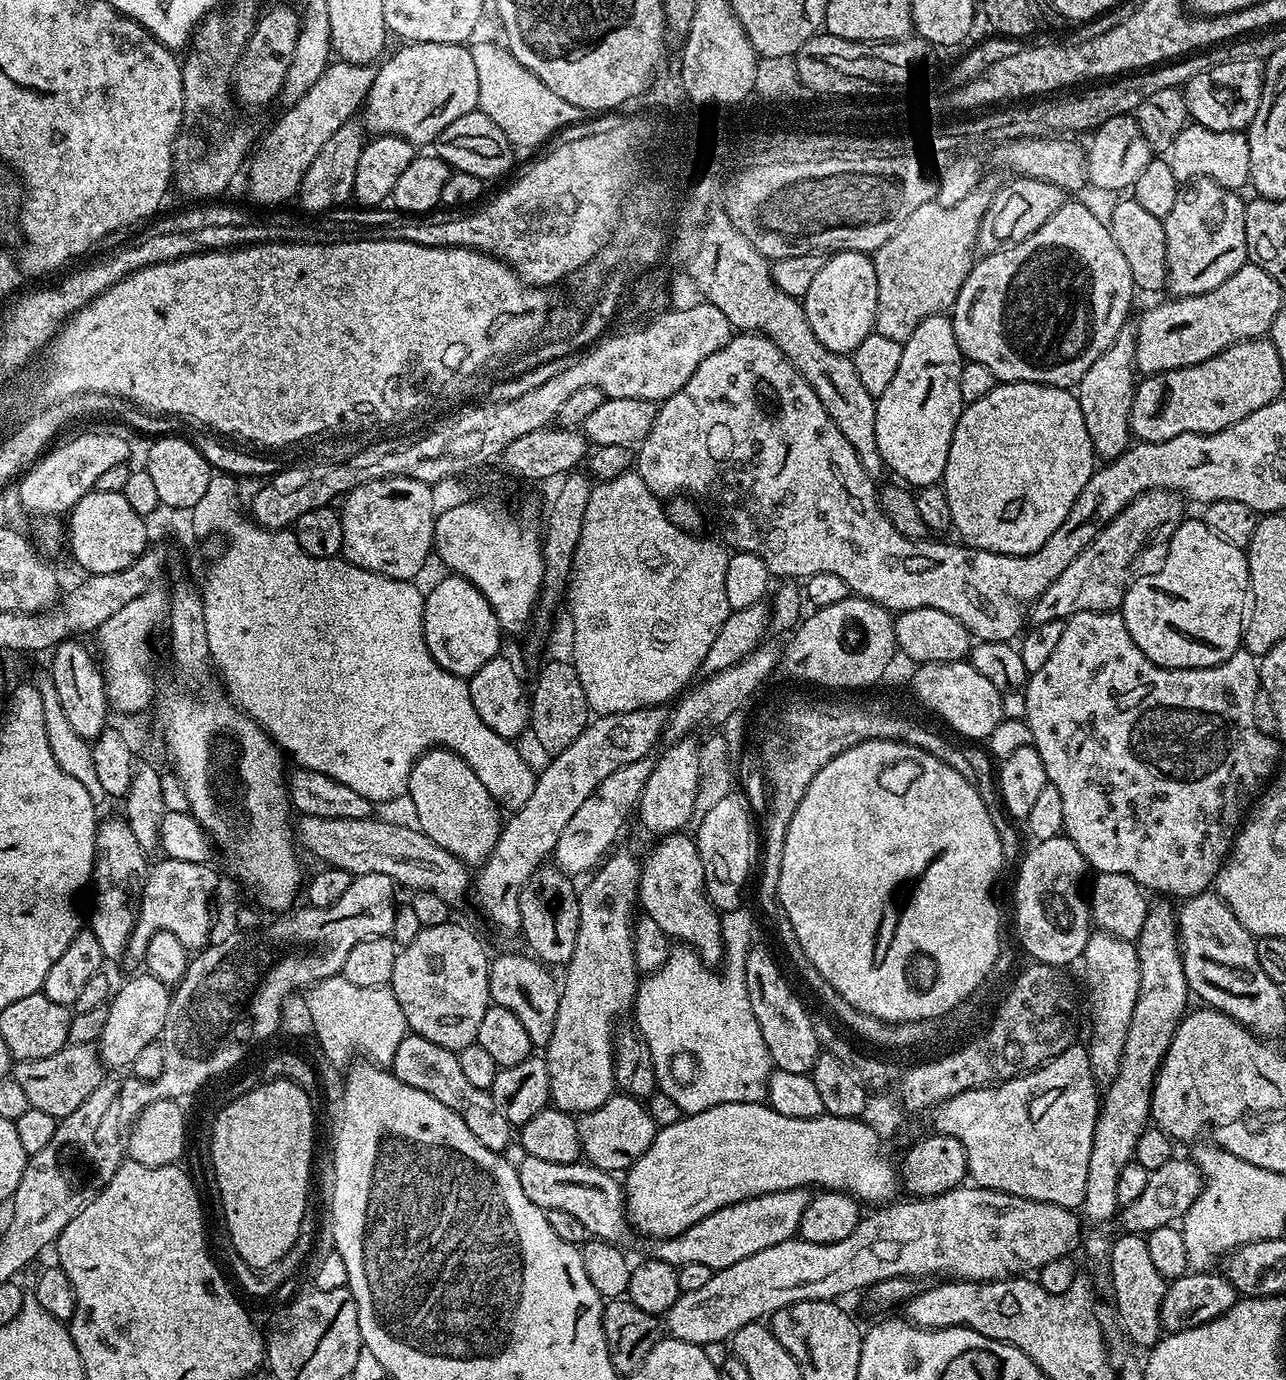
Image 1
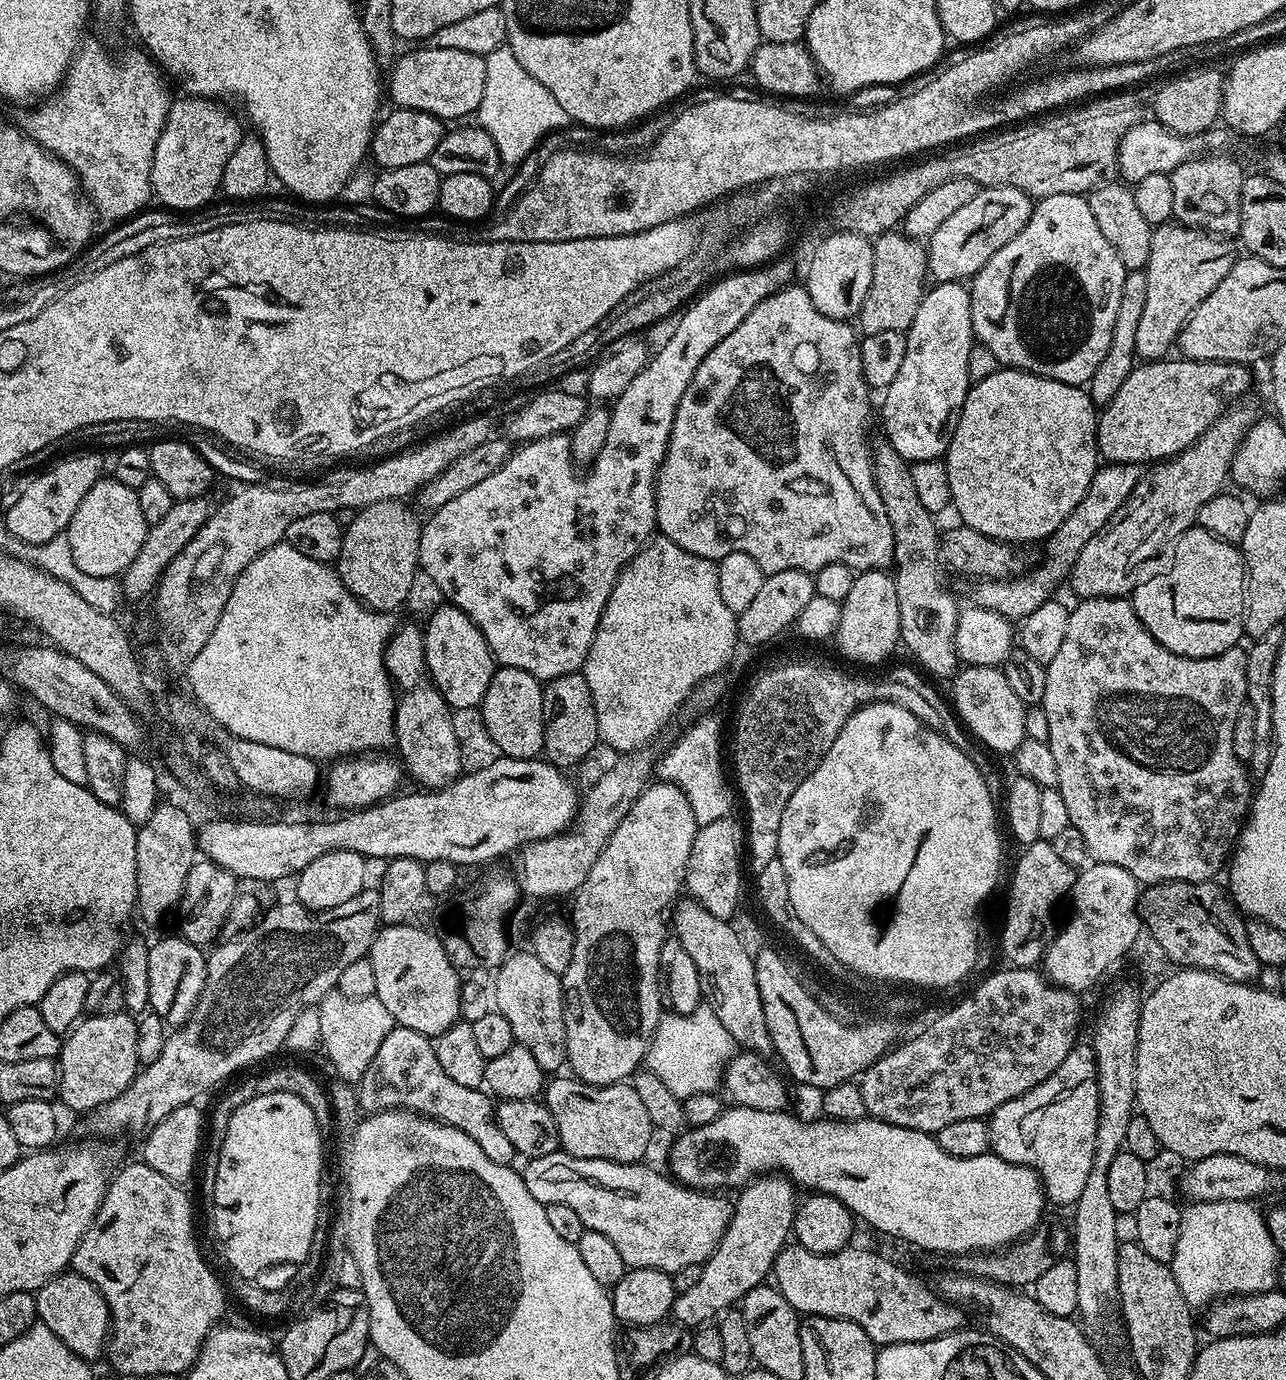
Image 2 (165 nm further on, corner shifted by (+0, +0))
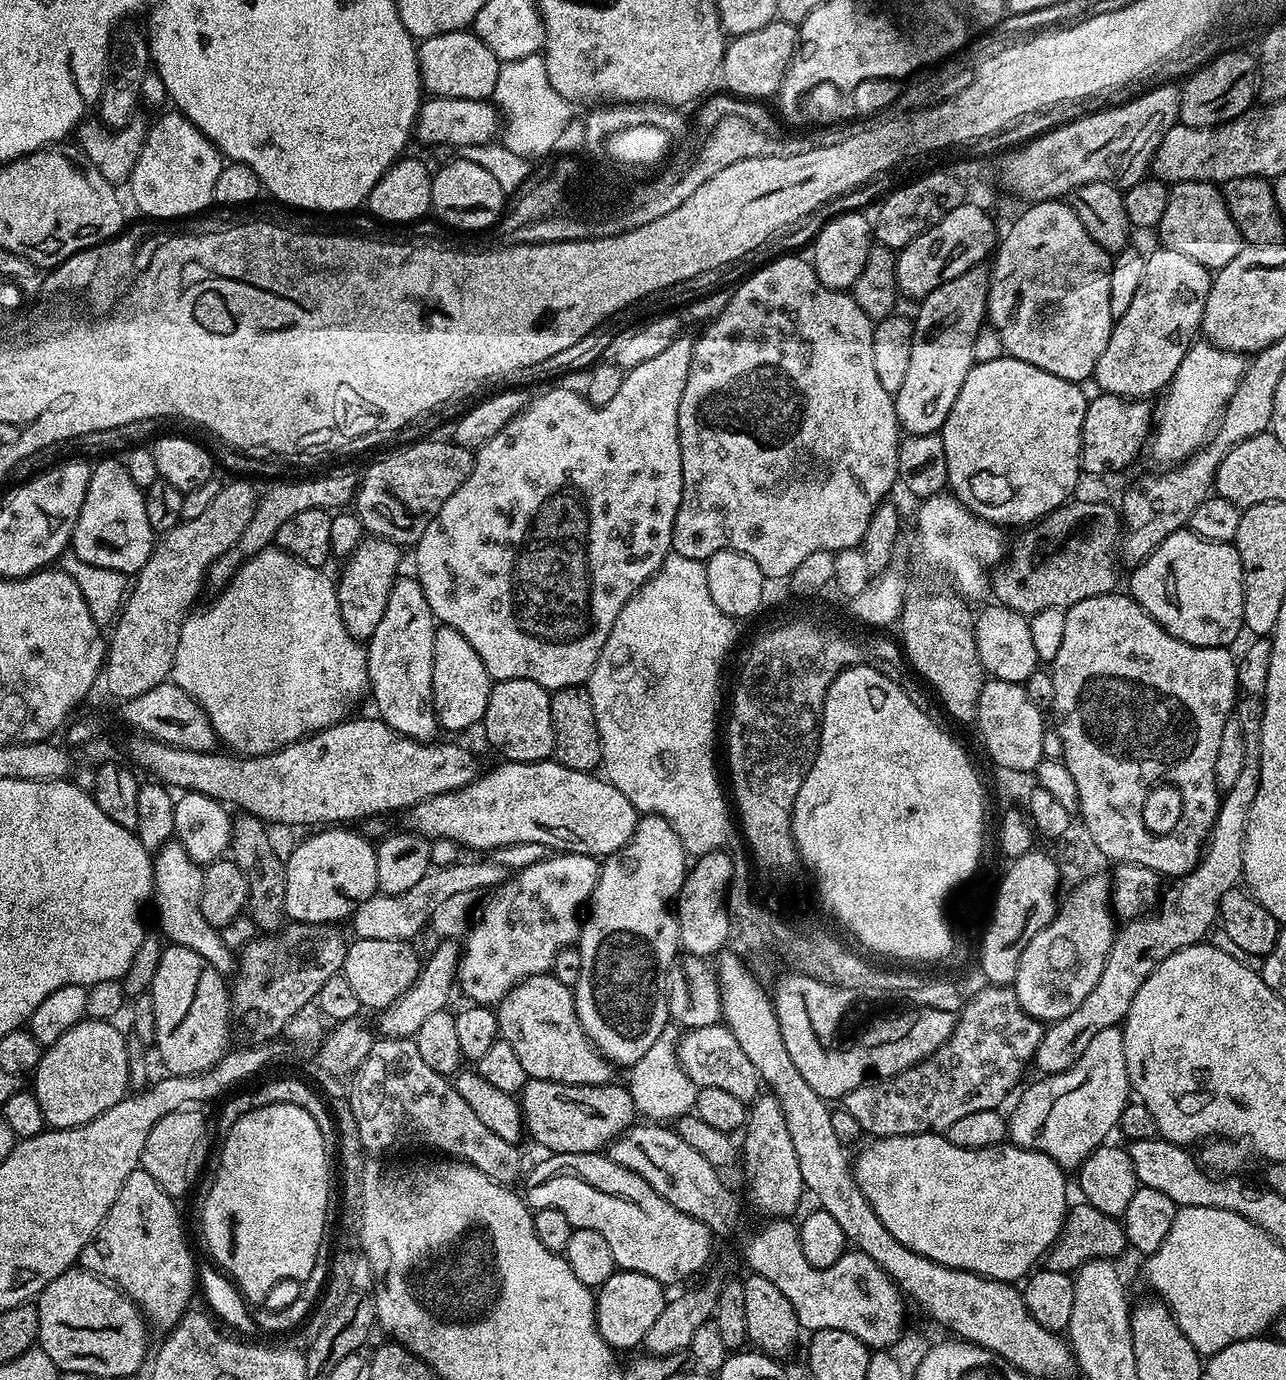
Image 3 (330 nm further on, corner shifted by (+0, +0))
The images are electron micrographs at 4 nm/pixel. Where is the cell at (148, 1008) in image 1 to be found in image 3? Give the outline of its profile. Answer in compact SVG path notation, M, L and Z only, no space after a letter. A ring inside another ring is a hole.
M80 1020L58 1042L43 1049L40 1061L34 1073L36 1085L34 1091L42 1106L45 1125L53 1128L77 1128L110 1110L119 1100L123 1100L129 1091L128 1066L126 1056L125 1033L116 1029L115 1023L106 1020Z

